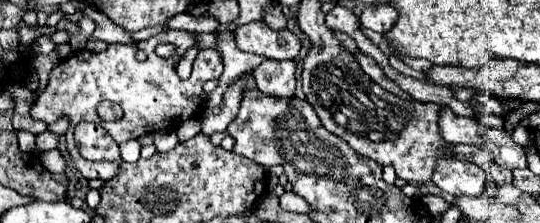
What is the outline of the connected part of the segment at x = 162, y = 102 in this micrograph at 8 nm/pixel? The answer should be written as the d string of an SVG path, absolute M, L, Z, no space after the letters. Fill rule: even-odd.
M169 29L161 32L149 40L135 42L135 44L109 44L107 50L103 52L89 52L81 50L75 52L71 58L65 58L59 62L51 76L49 84L43 90L43 94L37 98L33 104L33 118L43 120L47 124L55 122L61 114L67 114L71 118L69 130L67 130L67 148L69 154L77 166L77 170L87 178L99 178L99 180L111 180L119 172L117 162L93 162L85 160L73 140L73 128L83 122L97 122L101 124L115 142L127 142L145 134L151 134L155 130L165 130L165 128L179 128L181 122L197 118L201 114L201 94L203 94L203 84L207 80L219 80L223 74L223 58L219 56L217 50L213 48L201 48L195 62L193 62L193 72L191 78L181 80L175 74L175 64L179 58L185 54L185 50L197 47L197 41L187 31ZM157 44L173 44L175 46L175 56L161 58L155 54ZM137 52L145 52L145 60L137 58ZM103 100L111 100L123 108L123 118L117 122L105 122L97 114L97 104Z

